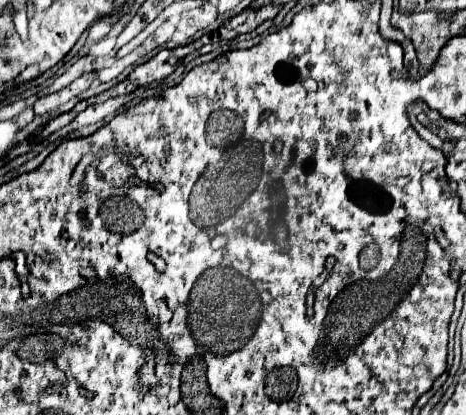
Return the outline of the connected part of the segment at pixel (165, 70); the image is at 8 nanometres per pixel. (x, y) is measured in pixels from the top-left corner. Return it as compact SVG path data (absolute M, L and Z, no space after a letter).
M181 47L179 49L171 49L171 51L169 49L161 49L147 63L137 65L129 73L129 77L125 81L121 81L119 85L113 87L115 89L115 97L117 95L133 93L137 87L143 87L143 85L149 85L153 81L159 81L159 79L169 77L177 69L177 65L181 63L181 57L185 57L183 51L181 51Z

